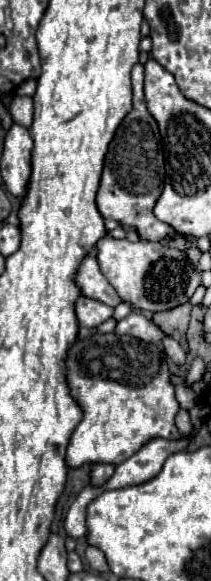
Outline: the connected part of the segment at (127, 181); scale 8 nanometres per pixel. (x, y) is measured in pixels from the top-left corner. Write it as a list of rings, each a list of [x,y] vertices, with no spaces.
[[[137,63],[131,71],[133,79],[133,109],[127,113],[123,123],[119,125],[109,151],[105,155],[105,169],[101,177],[101,187],[97,193],[97,207],[105,219],[115,219],[125,225],[143,227],[149,221],[147,231],[139,231],[143,239],[161,241],[169,235],[167,225],[157,221],[153,215],[143,215],[143,211],[153,211],[155,201],[163,191],[165,179],[165,159],[159,149],[159,127],[153,115],[147,111],[143,101],[143,65]]]

